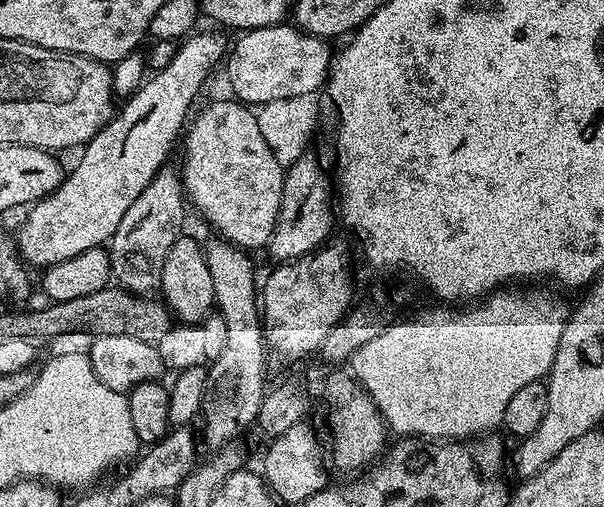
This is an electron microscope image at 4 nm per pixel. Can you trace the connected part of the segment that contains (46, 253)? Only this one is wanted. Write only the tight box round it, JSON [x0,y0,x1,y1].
[16,32,228,269]

